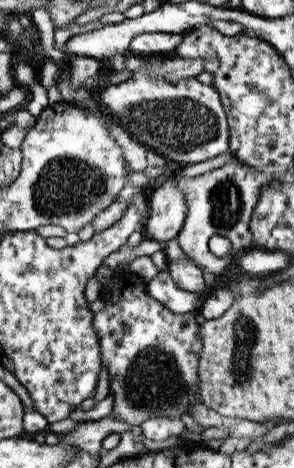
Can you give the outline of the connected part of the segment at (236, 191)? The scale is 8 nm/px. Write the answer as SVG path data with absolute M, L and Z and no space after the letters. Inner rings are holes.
M232 157L232 161L218 167L206 174L184 178L176 178L178 189L184 191L188 214L184 222L183 230L178 234L180 248L190 257L190 260L200 268L214 274L221 274L225 268L242 252L255 248L254 238L250 235L249 223L253 215L254 207L262 194L267 181L262 172L244 164L238 157ZM212 236L224 236L232 242L232 252L220 258L214 256L208 248L208 242Z

